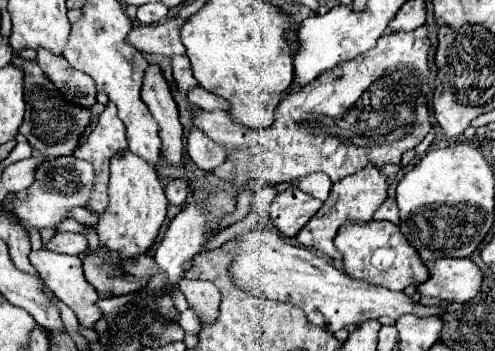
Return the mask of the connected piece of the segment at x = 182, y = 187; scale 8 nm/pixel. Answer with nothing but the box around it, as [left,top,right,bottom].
[165,180,189,204]

